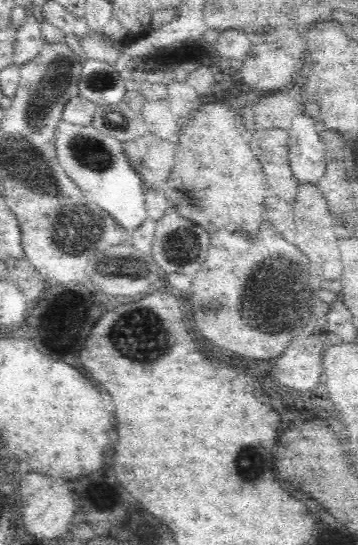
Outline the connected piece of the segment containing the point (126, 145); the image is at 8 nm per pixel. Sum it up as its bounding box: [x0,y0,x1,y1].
[122,134,173,190]

